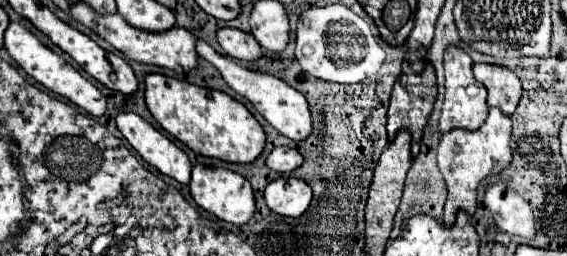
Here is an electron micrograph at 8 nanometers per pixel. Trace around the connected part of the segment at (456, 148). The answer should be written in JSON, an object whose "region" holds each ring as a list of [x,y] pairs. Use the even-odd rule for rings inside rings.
{"region":[[[491,108],[485,124],[475,130],[453,130],[449,134],[441,136],[439,148],[437,148],[437,162],[439,170],[447,182],[447,202],[443,212],[443,224],[453,226],[457,210],[465,210],[469,216],[475,214],[477,208],[477,188],[483,178],[489,174],[499,174],[511,164],[511,118],[503,116],[499,108]]]}

